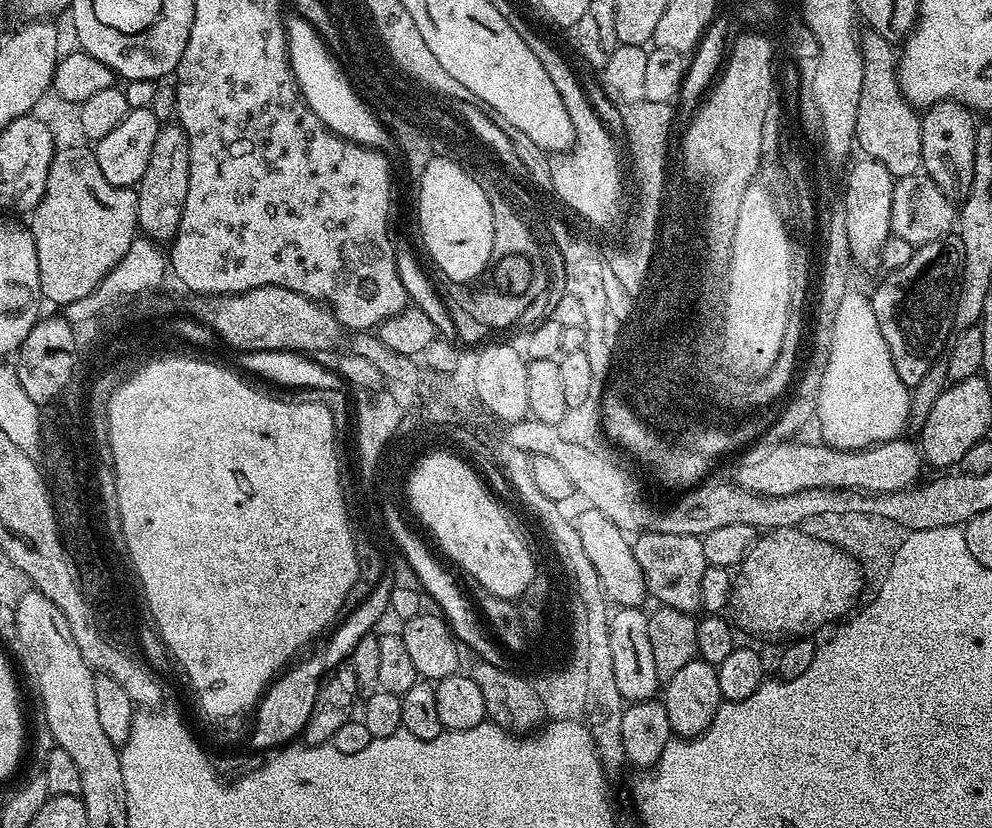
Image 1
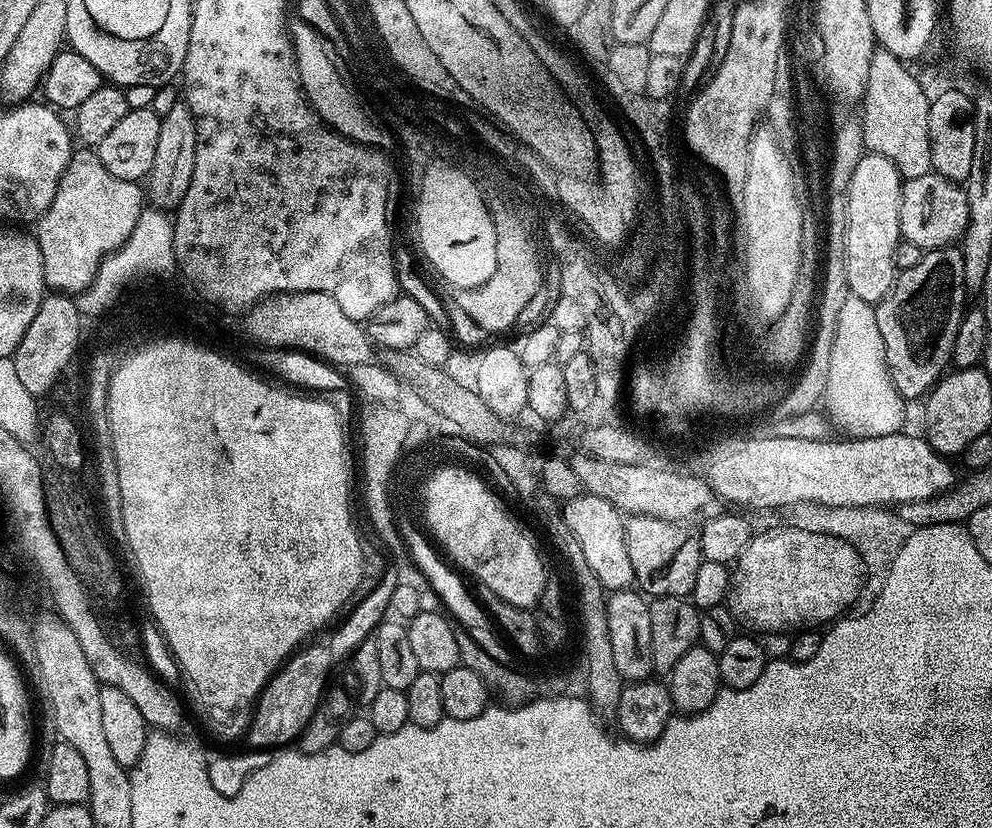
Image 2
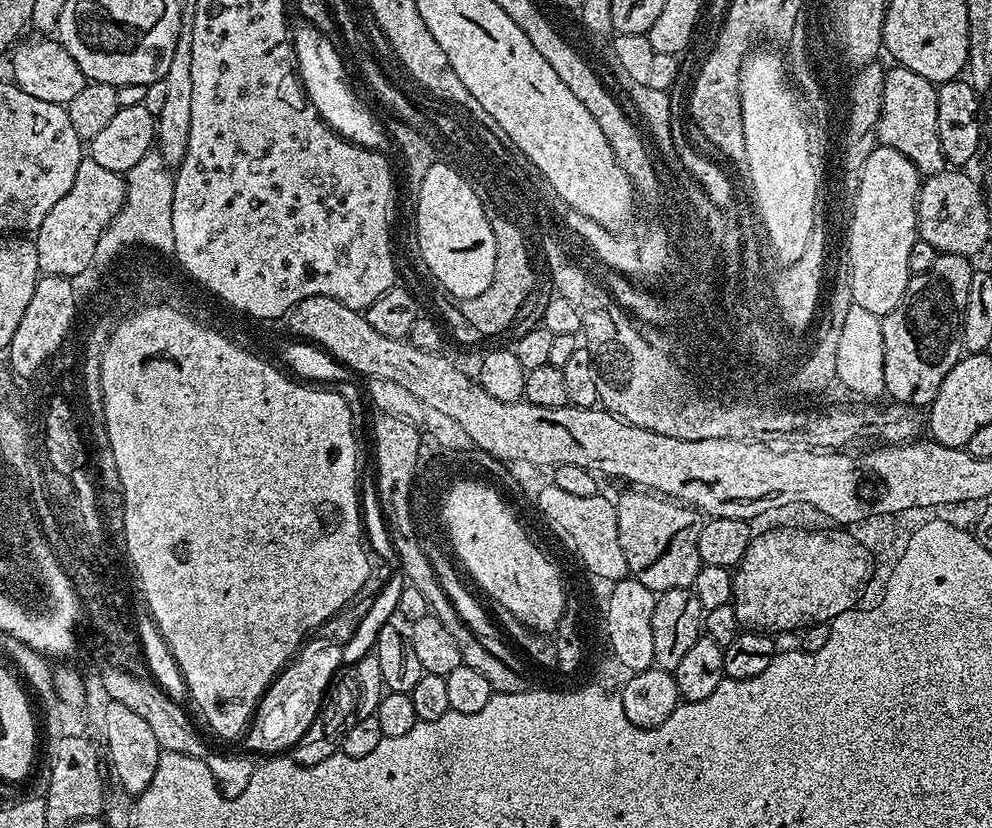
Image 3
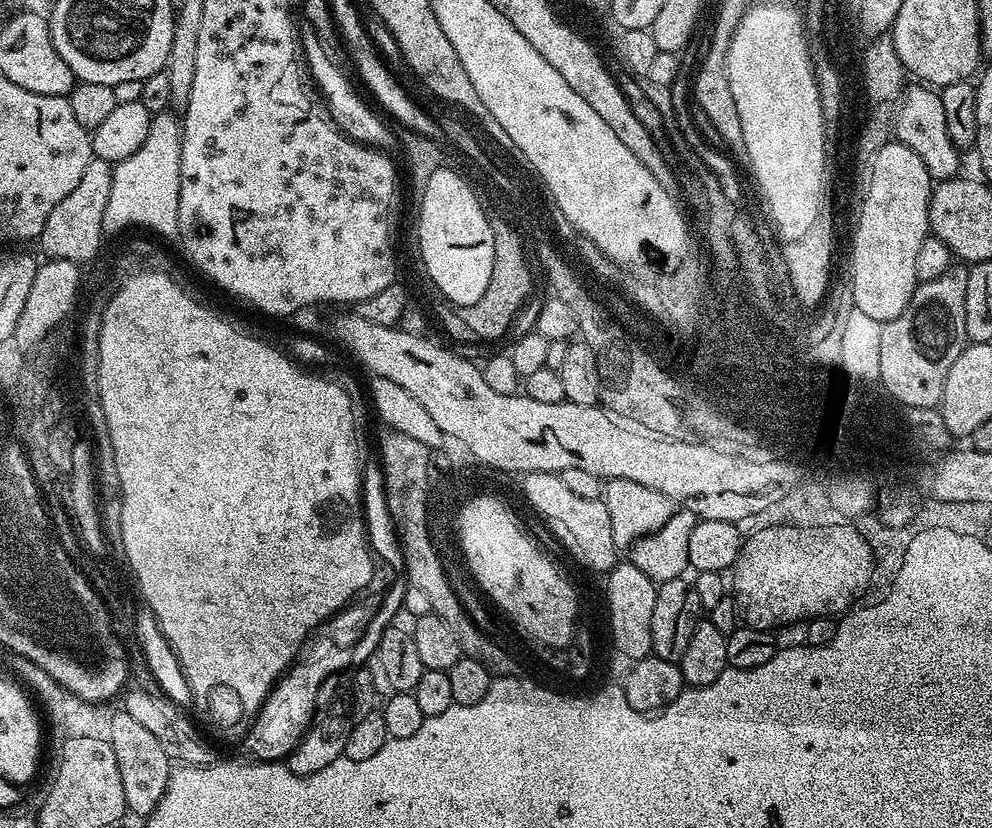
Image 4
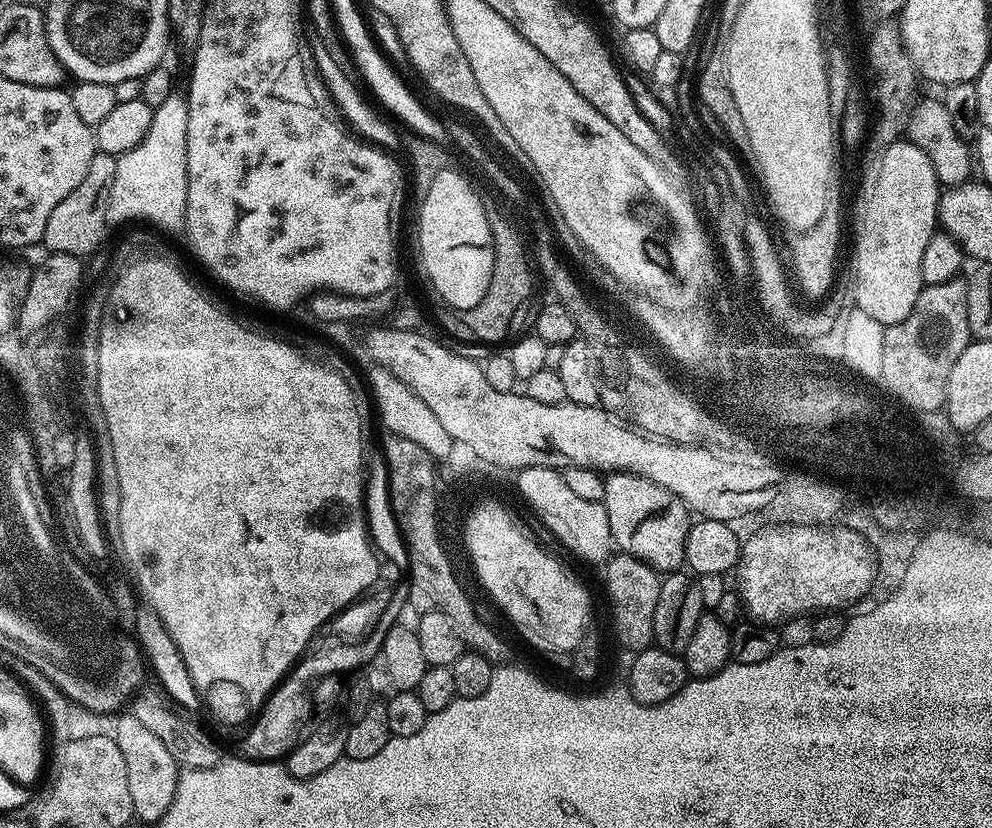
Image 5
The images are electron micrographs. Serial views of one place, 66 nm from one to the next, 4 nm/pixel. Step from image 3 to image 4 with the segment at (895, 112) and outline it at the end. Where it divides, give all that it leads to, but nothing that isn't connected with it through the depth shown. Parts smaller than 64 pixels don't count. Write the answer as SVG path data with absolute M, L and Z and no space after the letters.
M928 86L916 87L920 88L905 87L902 93L902 99L894 117L895 139L899 143L910 146L910 150L914 150L914 154L918 154L918 158L922 158L922 166L926 166L926 170L932 176L933 181L939 182L959 177L961 175L960 156L962 156L962 152L961 149L954 146L954 142L950 138L950 130L946 130L946 110L942 106L940 93Z

